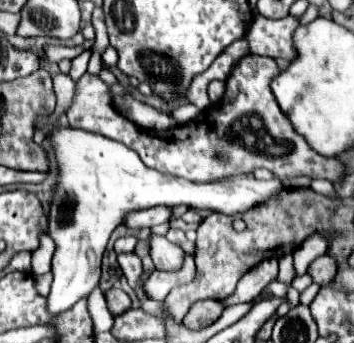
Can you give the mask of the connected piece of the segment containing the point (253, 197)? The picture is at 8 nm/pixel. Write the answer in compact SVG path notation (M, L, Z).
M47 116L37 120L37 128L49 128L49 134L55 144L57 152L57 164L59 164L59 180L57 188L53 192L53 204L49 214L49 236L55 240L57 250L53 254L53 284L51 292L47 296L47 312L59 316L61 312L69 310L75 302L87 298L101 280L101 258L107 246L107 240L111 232L123 224L123 218L129 212L153 208L153 206L181 206L187 204L191 208L203 208L211 212L221 214L239 214L245 212L273 196L277 196L283 190L281 180L257 180L257 178L225 178L217 182L207 184L195 184L183 178L175 178L171 174L151 170L141 162L135 150L127 148L125 144L119 144L111 138L103 138L101 134L91 134L85 130L75 128L59 128L59 126L47 126Z

